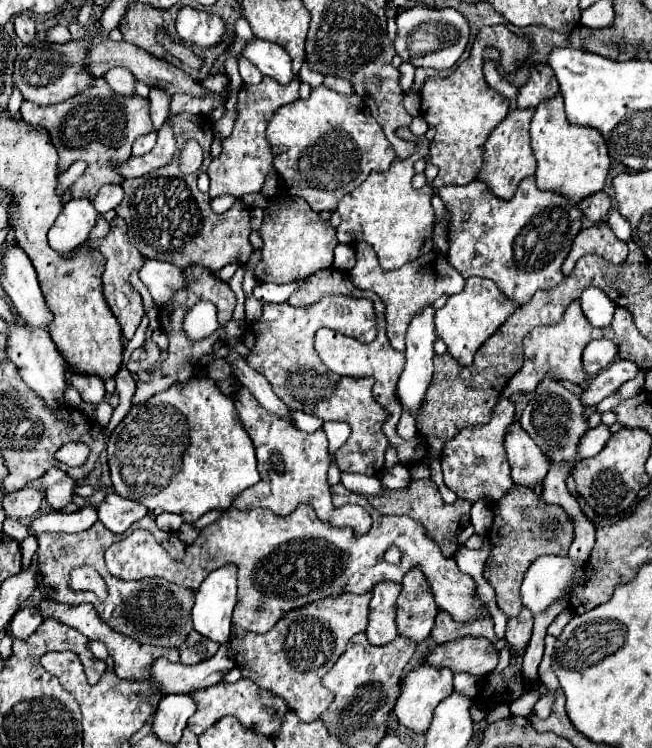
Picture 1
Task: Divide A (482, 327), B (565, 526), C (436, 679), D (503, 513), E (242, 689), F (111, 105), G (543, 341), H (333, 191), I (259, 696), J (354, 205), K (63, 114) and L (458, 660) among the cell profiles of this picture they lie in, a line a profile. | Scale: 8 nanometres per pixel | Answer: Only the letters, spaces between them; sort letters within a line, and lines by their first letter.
A
B D
C
E I
F K
G
H
J
L

